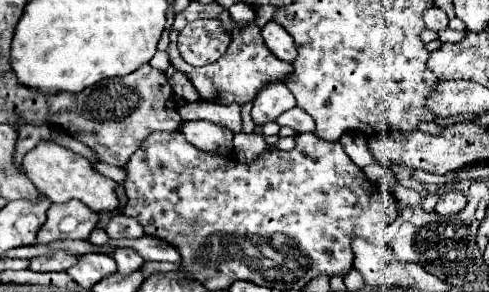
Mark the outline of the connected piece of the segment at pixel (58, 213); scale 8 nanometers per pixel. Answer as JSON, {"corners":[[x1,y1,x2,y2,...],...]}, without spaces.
{"corners":[[64,202,64,204,50,204,48,218,38,232,36,242,48,244,54,240,64,238,82,238,86,240,90,232,98,224,98,214,94,214,82,202]]}

